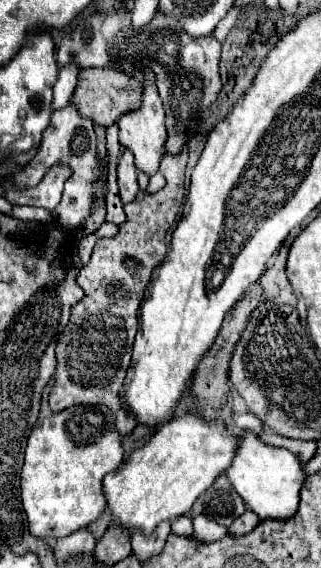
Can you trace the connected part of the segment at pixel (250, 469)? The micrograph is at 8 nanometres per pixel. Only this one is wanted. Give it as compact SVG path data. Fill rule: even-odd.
M243 430L239 436L237 454L233 458L233 464L225 470L225 476L229 478L235 492L245 500L245 504L257 512L257 516L263 518L287 518L297 512L299 506L299 490L305 482L303 466L295 460L295 456L277 446L265 444L255 432Z

